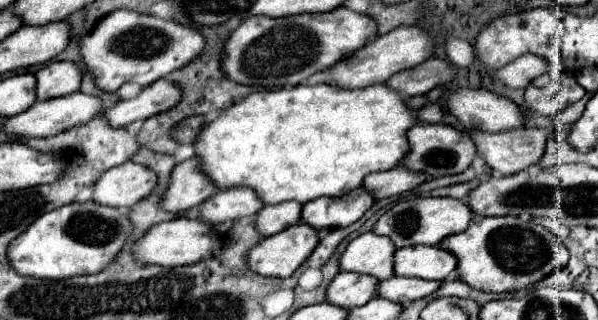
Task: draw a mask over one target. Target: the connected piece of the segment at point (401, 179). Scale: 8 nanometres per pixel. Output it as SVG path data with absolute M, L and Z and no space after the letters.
M396 166L386 172L368 174L362 186L366 188L366 192L372 192L372 198L382 200L388 196L398 196L408 190L414 190L422 182L424 182L424 176L420 176L418 172L404 172L404 168Z

